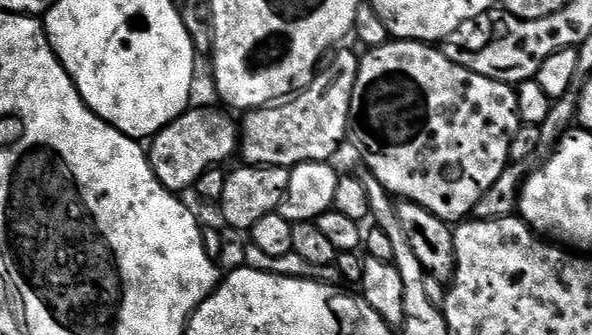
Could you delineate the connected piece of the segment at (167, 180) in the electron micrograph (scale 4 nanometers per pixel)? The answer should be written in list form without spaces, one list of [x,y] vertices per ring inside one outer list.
[[[192,106],[176,120],[169,122],[169,126],[150,137],[151,169],[161,186],[165,186],[170,192],[183,194],[186,188],[187,191],[194,189],[197,178],[201,178],[205,170],[226,165],[226,160],[238,153],[240,125],[231,117],[234,115],[230,111],[219,108]]]

